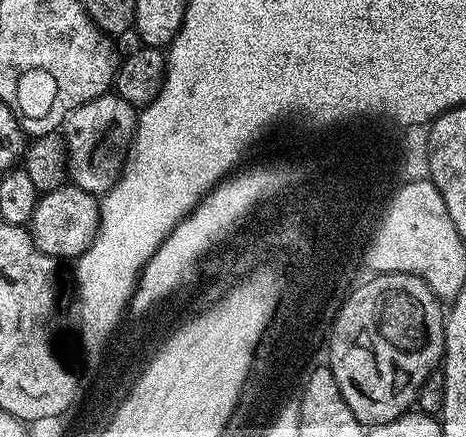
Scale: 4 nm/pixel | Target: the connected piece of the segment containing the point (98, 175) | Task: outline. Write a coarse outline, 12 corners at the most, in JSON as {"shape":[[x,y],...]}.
{"shape":[[116,94],[69,113],[67,176],[94,194],[113,189],[138,115]]}

